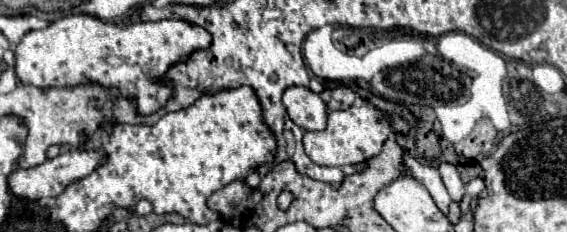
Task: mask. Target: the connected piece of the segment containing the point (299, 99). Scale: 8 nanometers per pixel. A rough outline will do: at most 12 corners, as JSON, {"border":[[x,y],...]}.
{"border":[[308,87],[284,91],[288,117],[326,129],[326,103]]}

